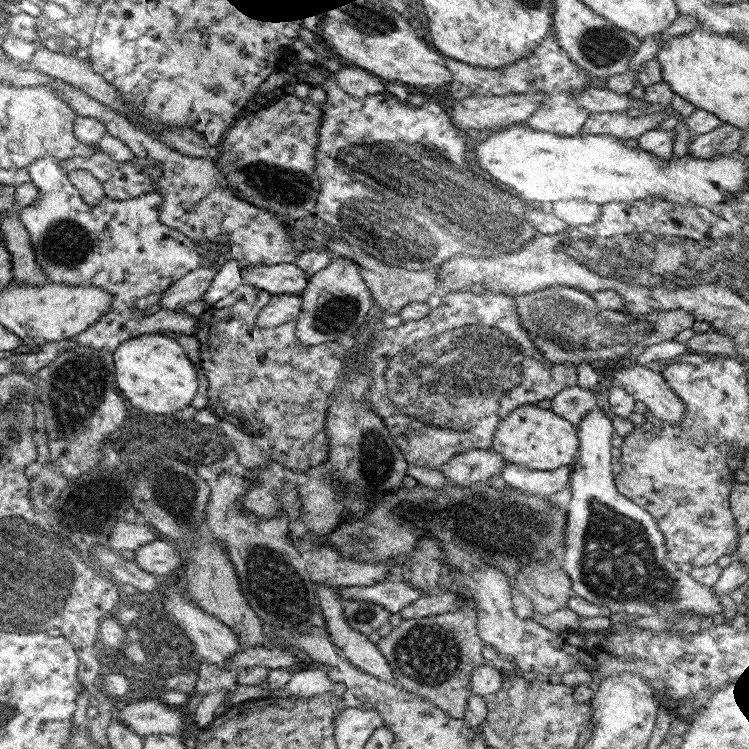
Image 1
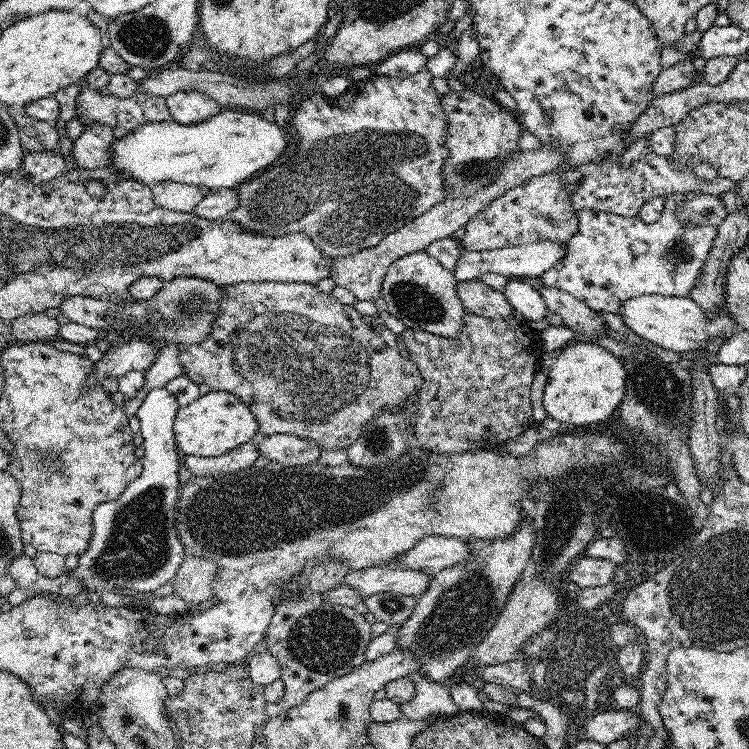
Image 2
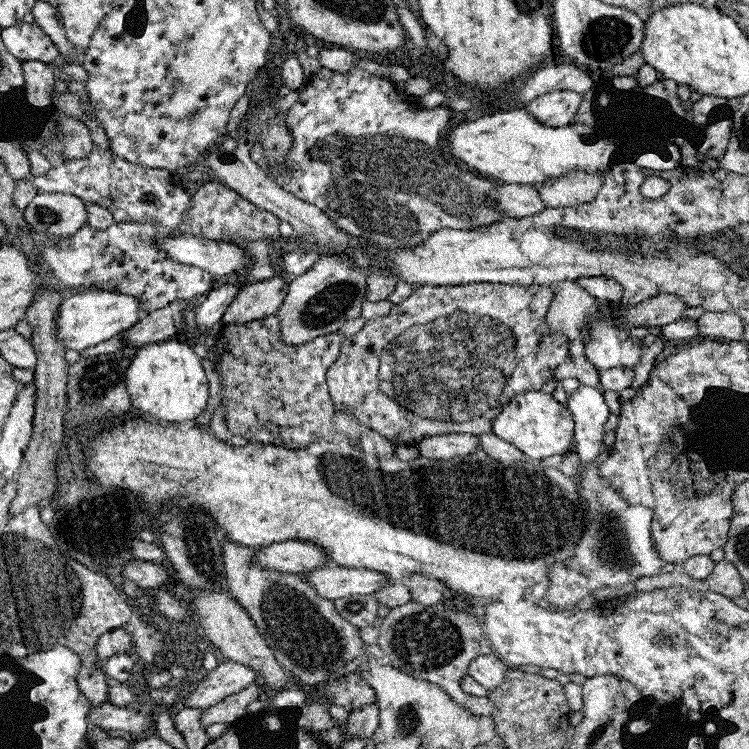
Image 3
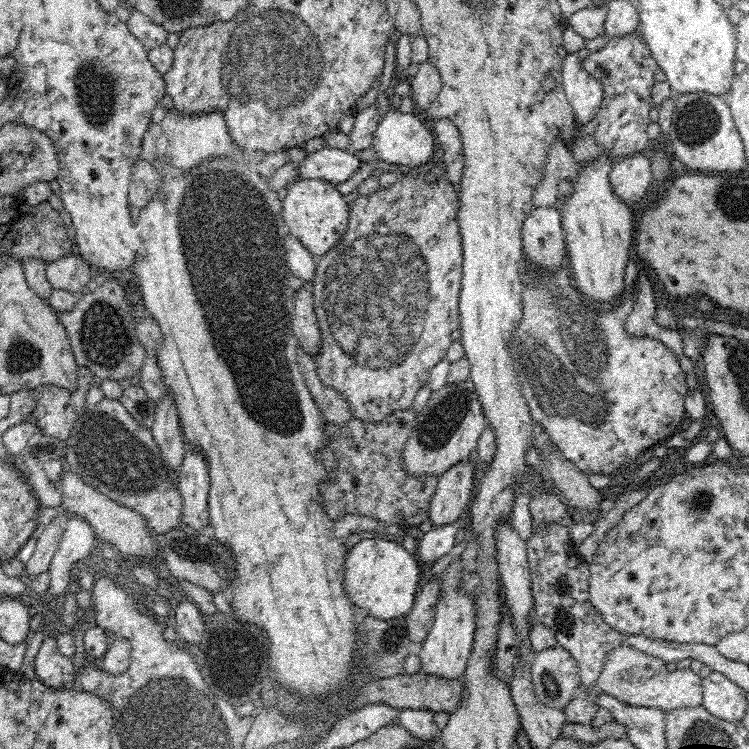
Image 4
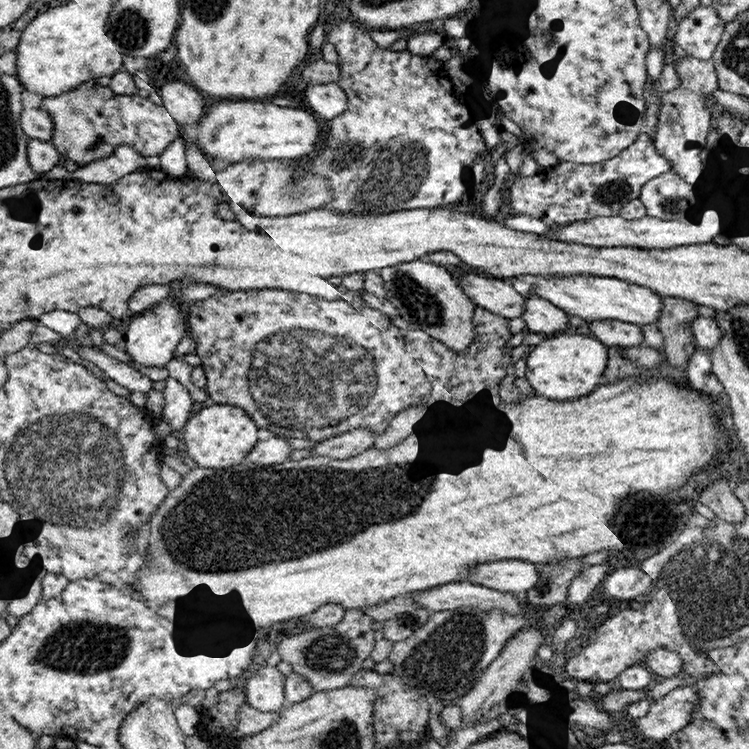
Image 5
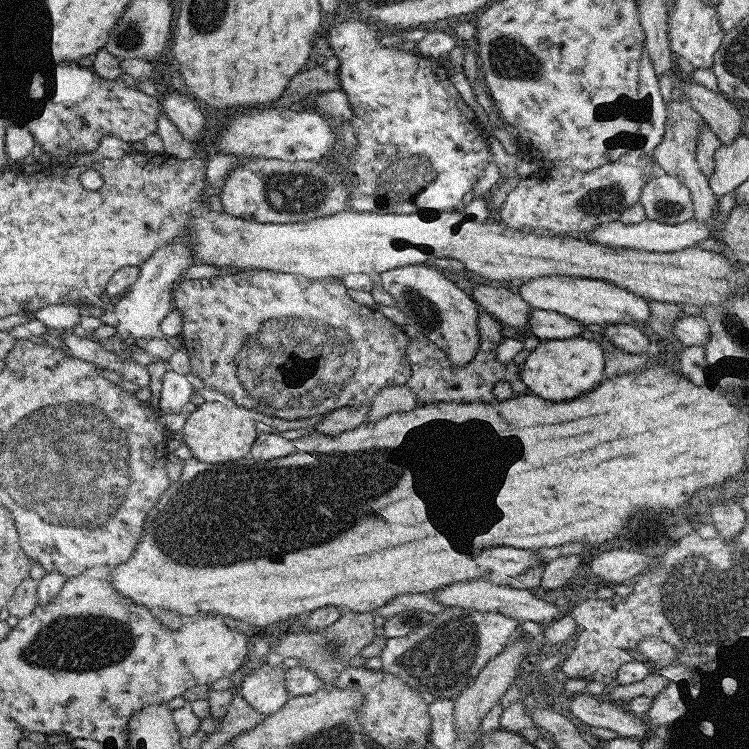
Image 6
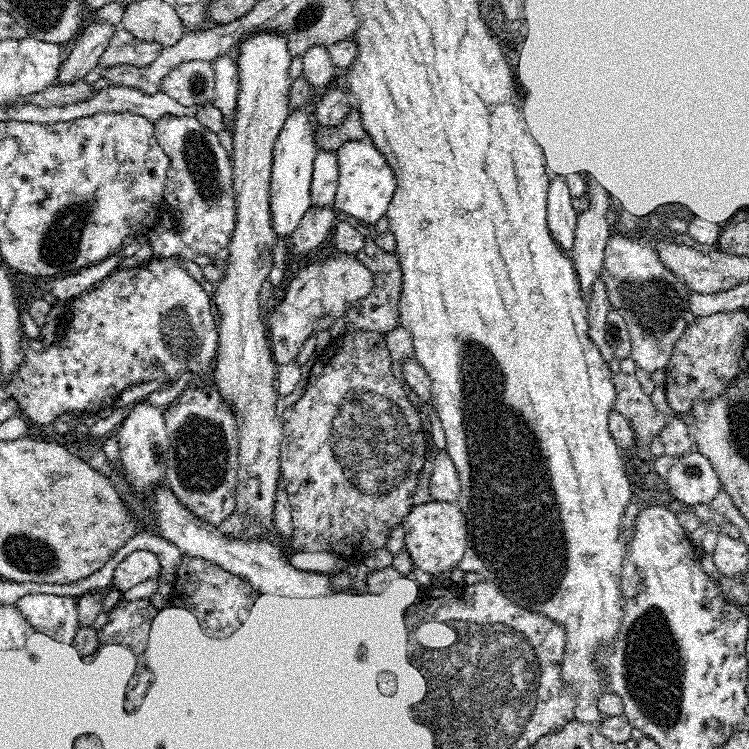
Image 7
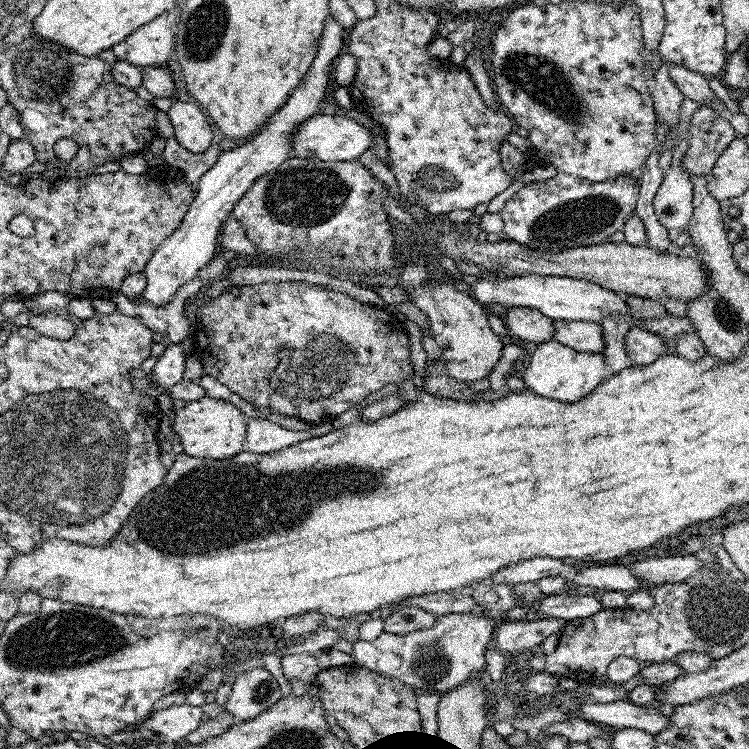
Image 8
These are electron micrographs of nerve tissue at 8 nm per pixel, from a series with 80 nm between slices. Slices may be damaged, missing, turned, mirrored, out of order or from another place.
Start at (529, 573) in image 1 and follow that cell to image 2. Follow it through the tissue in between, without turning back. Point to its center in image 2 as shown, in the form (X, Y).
(194, 584)

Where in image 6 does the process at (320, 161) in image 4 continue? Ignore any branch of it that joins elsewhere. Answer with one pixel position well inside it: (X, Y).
(177, 389)

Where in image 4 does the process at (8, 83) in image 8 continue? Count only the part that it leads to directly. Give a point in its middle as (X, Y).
(625, 69)

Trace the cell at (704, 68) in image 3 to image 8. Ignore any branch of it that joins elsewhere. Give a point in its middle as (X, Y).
(97, 13)

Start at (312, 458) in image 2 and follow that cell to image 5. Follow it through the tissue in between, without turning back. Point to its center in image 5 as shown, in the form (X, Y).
(357, 441)

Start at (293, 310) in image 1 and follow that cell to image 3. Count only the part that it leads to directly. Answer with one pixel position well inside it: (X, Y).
(258, 300)

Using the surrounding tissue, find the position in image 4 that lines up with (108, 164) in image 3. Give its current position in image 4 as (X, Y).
(599, 628)

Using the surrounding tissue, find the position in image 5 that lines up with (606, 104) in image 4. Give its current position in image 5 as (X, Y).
(127, 139)

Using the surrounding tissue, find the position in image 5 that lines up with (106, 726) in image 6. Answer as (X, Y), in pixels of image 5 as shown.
(107, 730)

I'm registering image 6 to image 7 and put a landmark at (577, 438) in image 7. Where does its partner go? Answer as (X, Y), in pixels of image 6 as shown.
(310, 580)

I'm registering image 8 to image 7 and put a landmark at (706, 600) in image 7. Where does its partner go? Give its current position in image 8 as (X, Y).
(133, 695)

